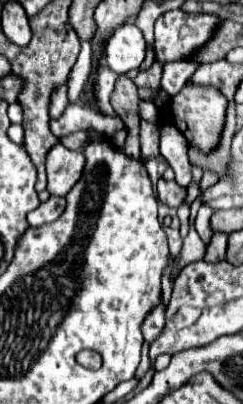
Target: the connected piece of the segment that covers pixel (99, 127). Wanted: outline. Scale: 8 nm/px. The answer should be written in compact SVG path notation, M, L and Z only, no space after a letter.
M72 103L66 107L66 111L58 117L50 121L50 131L56 137L64 137L68 133L74 131L100 131L104 137L112 137L116 131L126 129L124 121L120 117L110 117L106 113L102 113L96 107L90 105L82 105L82 103Z

